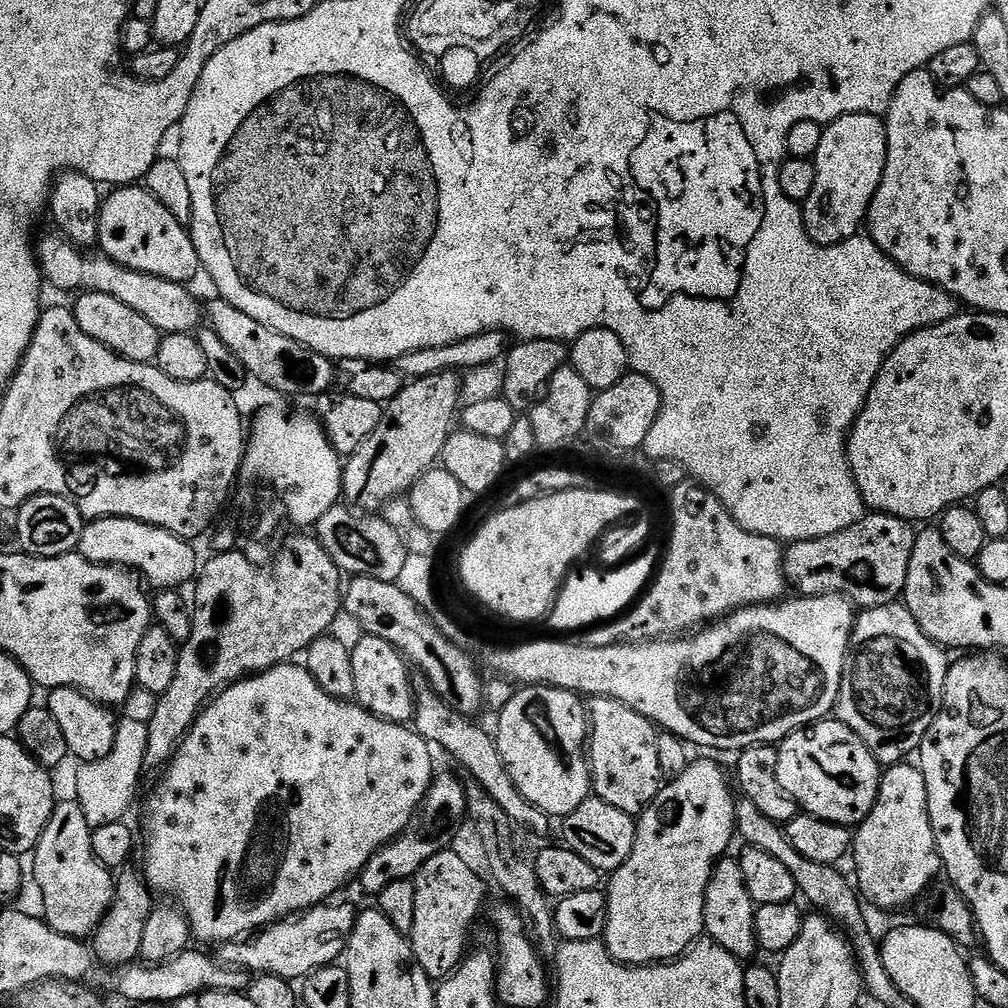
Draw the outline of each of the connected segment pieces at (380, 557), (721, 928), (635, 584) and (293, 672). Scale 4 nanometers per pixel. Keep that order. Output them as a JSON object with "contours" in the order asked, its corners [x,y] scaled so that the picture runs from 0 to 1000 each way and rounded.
{"contours":[[[[334,502],[323,506],[323,510],[319,510],[319,514],[312,521],[312,531],[323,546],[323,550],[327,550],[327,554],[331,554],[338,568],[344,569],[346,572],[366,571],[376,573],[379,577],[394,578],[399,563],[403,561],[407,551],[405,541],[397,532],[397,528],[391,526],[391,522],[387,522],[387,518],[383,518],[380,511],[358,510],[345,502]]],[[[719,851],[710,858],[706,864],[706,870],[702,876],[702,882],[698,888],[698,924],[704,932],[716,938],[724,946],[728,946],[735,954],[742,954],[747,951],[746,947],[751,947],[752,938],[750,936],[750,903],[751,898],[747,897],[744,887],[740,883],[740,875],[736,871],[734,854],[730,851]]],[[[631,555],[601,567],[580,563],[574,564],[575,567],[568,566],[549,596],[544,610],[547,621],[558,626],[555,628],[563,629],[560,627],[573,627],[614,612],[636,590],[647,573],[642,556]]],[[[287,657],[284,659],[273,659],[271,663],[265,663],[262,667],[255,667],[243,674],[235,675],[233,679],[227,679],[225,683],[221,684],[207,697],[206,701],[198,707],[198,710],[192,716],[192,720],[187,726],[187,729],[179,735],[179,740],[175,747],[172,748],[170,754],[167,755],[165,761],[162,763],[159,775],[155,778],[155,783],[147,790],[147,799],[143,802],[143,857],[141,856],[141,864],[143,871],[147,875],[148,882],[152,886],[158,887],[160,885],[163,891],[170,891],[177,898],[180,905],[187,911],[187,916],[190,919],[191,930],[195,934],[199,933],[202,937],[211,937],[217,938],[219,937],[228,937],[231,933],[237,933],[245,930],[247,927],[253,926],[255,923],[261,923],[267,917],[273,917],[276,913],[282,913],[285,909],[293,909],[304,904],[306,901],[312,900],[313,897],[320,897],[328,894],[329,889],[336,881],[341,881],[345,876],[352,874],[357,868],[357,864],[363,859],[363,855],[367,855],[367,851],[377,841],[382,841],[387,834],[392,833],[404,817],[409,814],[410,810],[413,809],[413,803],[417,801],[421,790],[425,787],[425,781],[429,779],[429,771],[431,763],[429,763],[429,747],[430,743],[426,737],[422,735],[416,728],[408,721],[400,718],[392,718],[386,714],[375,712],[371,708],[364,706],[362,702],[358,702],[356,698],[350,696],[345,692],[338,692],[335,690],[328,690],[323,688],[323,685],[319,685],[319,681],[315,681],[315,677],[312,677],[312,673],[306,667],[305,662],[294,660],[294,657]]]]}

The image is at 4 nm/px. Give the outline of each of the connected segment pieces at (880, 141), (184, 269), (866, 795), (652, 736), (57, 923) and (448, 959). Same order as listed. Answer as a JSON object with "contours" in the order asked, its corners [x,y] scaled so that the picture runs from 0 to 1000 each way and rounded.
{"contours":[[[[843,113],[817,127],[808,162],[810,176],[804,196],[796,203],[798,223],[806,239],[832,244],[854,229],[861,216],[861,205],[875,181],[881,156],[881,128],[872,115]]],[[[119,185],[114,188],[115,190],[111,195],[104,197],[102,199],[99,208],[99,241],[97,243],[98,249],[104,254],[108,254],[113,260],[117,260],[123,266],[128,266],[129,268],[137,268],[141,272],[153,272],[157,276],[165,276],[169,280],[174,282],[181,282],[184,284],[189,283],[189,278],[193,276],[194,273],[199,273],[200,263],[198,257],[196,256],[196,248],[192,244],[190,239],[190,231],[188,229],[184,223],[177,220],[177,216],[173,216],[173,212],[169,212],[169,208],[165,208],[165,204],[161,204],[161,200],[157,200],[157,196],[153,196],[147,191],[146,186],[143,185]]],[[[831,712],[811,714],[801,722],[793,722],[772,739],[772,776],[776,776],[776,784],[780,784],[780,788],[784,788],[801,809],[810,810],[813,813],[852,819],[869,798],[874,769],[875,759],[863,744],[859,744],[855,732],[851,732],[851,728],[844,726]]],[[[589,690],[582,695],[585,707],[585,725],[581,735],[583,768],[587,772],[586,785],[590,793],[613,800],[628,812],[642,802],[657,781],[657,771],[653,764],[653,725],[647,715],[625,704],[608,690]]],[[[73,792],[61,793],[50,808],[50,815],[46,815],[46,823],[42,823],[42,831],[36,836],[31,850],[30,869],[40,880],[43,912],[63,929],[90,930],[115,888],[112,866],[97,855],[93,847],[91,823],[79,797]]],[[[452,846],[431,847],[411,871],[411,919],[407,926],[409,941],[419,962],[436,974],[447,968],[465,943],[464,928],[480,901],[480,877],[476,869]]]]}

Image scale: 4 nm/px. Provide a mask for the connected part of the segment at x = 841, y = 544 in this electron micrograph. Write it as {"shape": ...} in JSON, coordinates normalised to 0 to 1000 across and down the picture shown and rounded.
{"shape":[[[865,508],[847,518],[847,522],[831,526],[831,530],[823,530],[819,534],[787,536],[778,544],[778,573],[781,582],[791,583],[795,592],[834,590],[853,605],[888,599],[897,590],[909,530],[910,525],[902,517],[880,512],[877,508]]]}

